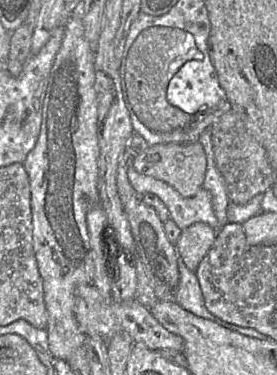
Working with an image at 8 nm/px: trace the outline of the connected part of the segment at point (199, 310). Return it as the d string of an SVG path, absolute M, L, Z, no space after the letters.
M180 258L177 265L179 284L175 295L175 302L196 316L215 322L215 319L219 318L211 314L205 307L203 294L195 272L190 271Z

